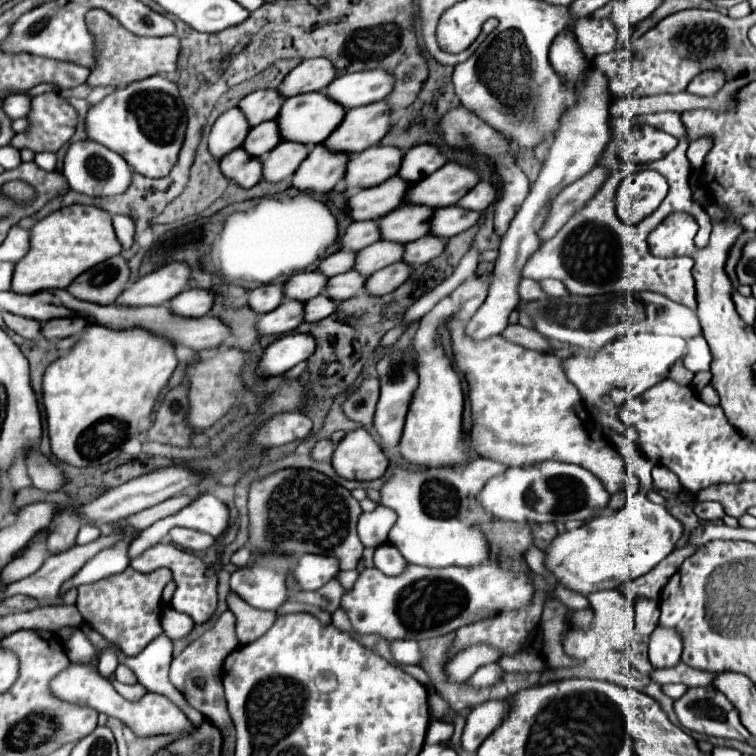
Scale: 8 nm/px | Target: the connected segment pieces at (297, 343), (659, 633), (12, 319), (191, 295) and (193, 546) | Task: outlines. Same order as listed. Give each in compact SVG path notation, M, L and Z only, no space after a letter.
M286 334L272 342L256 368L258 378L270 378L280 376L294 368L296 364L304 362L314 352L314 338L306 334Z
M656 626L648 638L648 656L654 668L672 668L680 662L682 640L676 630Z
M2 312L2 318L4 318L4 324L14 330L16 334L20 334L22 338L34 338L40 334L40 322L32 320L32 318L24 318L24 316L16 316L16 314L10 314L10 312Z
M184 290L170 300L170 310L184 318L202 318L210 312L214 296L208 290Z
M172 528L170 530L170 540L190 552L198 552L198 550L208 550L210 546L214 546L214 538L210 534L198 532L198 530L190 530L190 528Z

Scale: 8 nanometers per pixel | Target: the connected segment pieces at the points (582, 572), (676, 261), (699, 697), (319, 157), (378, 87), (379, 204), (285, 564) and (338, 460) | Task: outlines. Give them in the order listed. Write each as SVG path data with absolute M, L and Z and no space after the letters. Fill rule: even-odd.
M624 450L626 464L630 468L640 468L646 472L638 472L640 492L634 494L628 504L614 512L612 516L598 516L580 528L566 530L558 534L544 552L544 566L550 576L564 588L588 596L598 590L610 590L634 580L646 570L654 568L678 542L682 536L682 524L666 510L666 506L652 504L648 500L648 482L650 478L650 464L638 456L638 450ZM630 454L630 456L628 456Z
M656 112L656 114L644 114L638 118L654 118L658 120L658 128L666 130L668 134L676 136L678 146L662 158L662 162L650 162L650 166L634 166L634 170L654 170L662 174L670 186L666 198L654 210L648 218L628 226L620 220L616 212L616 192L620 182L628 176L628 170L614 158L614 142L608 142L606 150L602 152L602 158L598 160L598 166L608 170L608 176L600 190L578 210L570 216L570 220L560 228L560 232L548 240L542 242L540 248L526 260L522 268L522 278L532 278L532 280L542 280L542 278L556 278L560 280L570 294L578 296L596 296L596 294L610 294L610 292L640 292L640 290L650 290L658 292L682 306L688 306L696 310L696 286L692 278L692 268L694 268L694 258L690 256L672 256L672 258L656 258L650 254L646 236L660 224L662 218L674 212L688 212L696 218L700 230L696 234L696 248L708 246L708 238L712 232L710 218L704 212L704 208L694 200L692 188L690 188L690 160L686 158L686 148L688 148L688 134L686 126L680 118L680 112Z
M696 686L696 688L688 688L684 692L682 698L674 700L674 712L680 720L680 724L690 730L690 732L698 732L698 734L706 734L706 736L716 736L716 738L730 738L730 740L742 740L742 742L750 742L752 734L742 726L740 718L738 718L738 710L734 710L732 702L714 686Z
M314 146L308 158L292 176L292 186L300 192L326 194L342 180L348 154L326 154L322 146Z
M364 70L334 78L324 94L340 104L344 110L350 110L362 104L384 100L386 94L390 94L392 84L394 78L384 70Z
M394 176L374 188L360 190L358 194L348 198L348 216L358 220L378 220L386 216L390 210L394 210L398 204L402 204L402 190L410 186L408 182L402 182L402 178Z
M274 554L258 556L252 568L232 572L230 588L244 602L260 610L278 610L288 598L286 572L298 558L274 558Z
M358 428L348 432L334 450L332 466L334 472L344 480L378 480L388 468L388 458L384 456L376 438L366 430Z

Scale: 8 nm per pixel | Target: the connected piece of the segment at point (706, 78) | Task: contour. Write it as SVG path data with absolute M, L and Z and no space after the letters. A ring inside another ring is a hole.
M700 74L700 78L694 78L686 90L696 96L714 96L722 86L722 74Z

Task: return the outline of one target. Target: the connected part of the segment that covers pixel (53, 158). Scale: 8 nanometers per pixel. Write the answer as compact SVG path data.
M52 152L37 153L35 154L34 162L46 171L54 171L57 163L57 156L56 153Z

